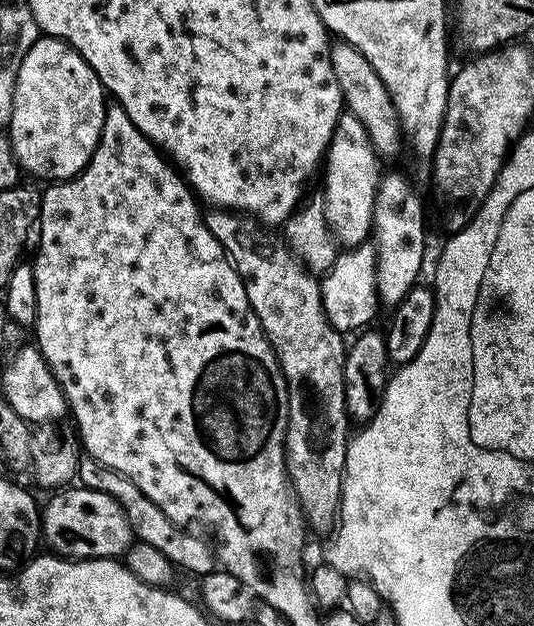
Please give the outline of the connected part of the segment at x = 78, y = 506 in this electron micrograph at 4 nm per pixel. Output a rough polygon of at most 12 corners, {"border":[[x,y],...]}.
{"border":[[81,485],[40,511],[68,559],[125,556],[134,530],[111,495]]}

